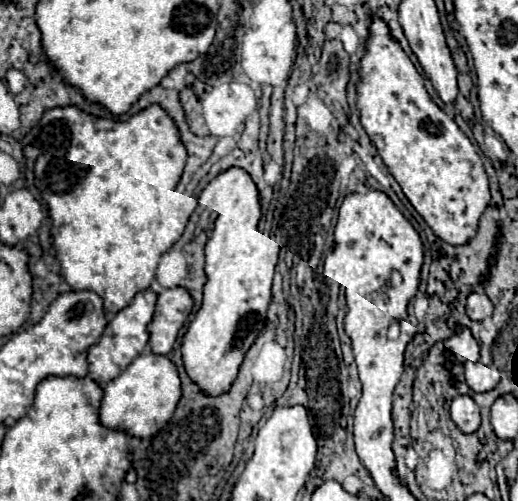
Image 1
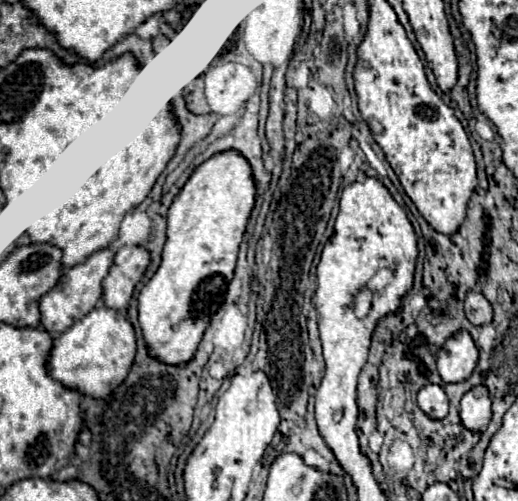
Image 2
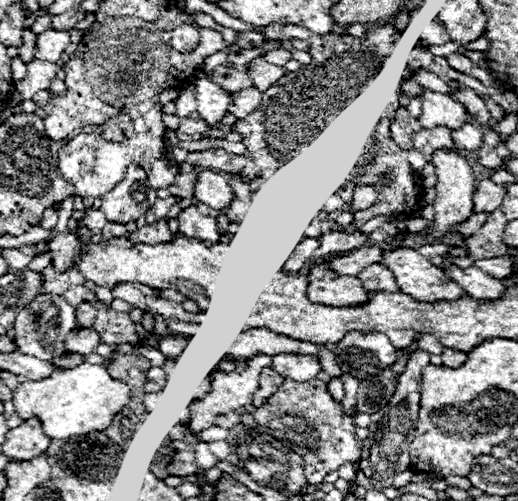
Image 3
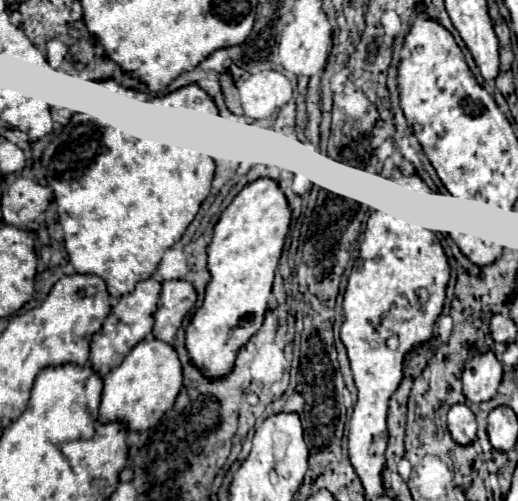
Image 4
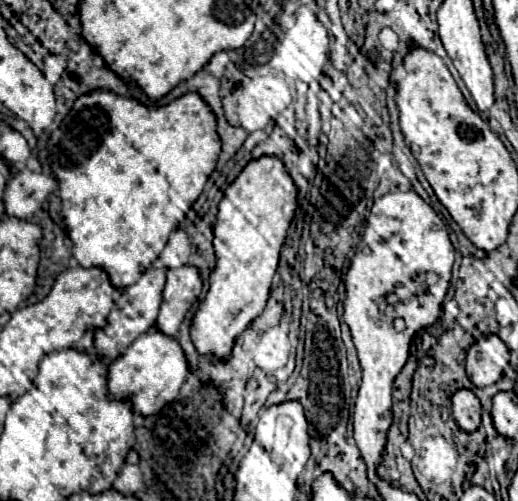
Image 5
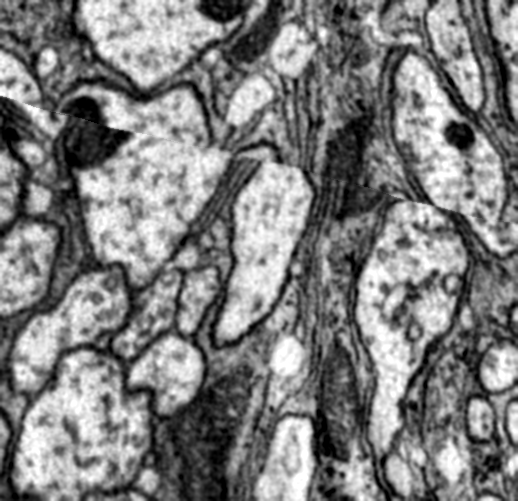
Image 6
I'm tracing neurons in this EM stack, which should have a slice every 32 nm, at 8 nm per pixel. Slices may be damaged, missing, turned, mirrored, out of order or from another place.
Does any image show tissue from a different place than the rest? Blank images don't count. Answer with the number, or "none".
3

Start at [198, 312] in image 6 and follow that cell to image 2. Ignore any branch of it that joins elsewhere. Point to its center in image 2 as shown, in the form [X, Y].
[130, 265]

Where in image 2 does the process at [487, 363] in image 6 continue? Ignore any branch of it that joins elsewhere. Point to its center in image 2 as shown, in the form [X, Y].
[457, 361]

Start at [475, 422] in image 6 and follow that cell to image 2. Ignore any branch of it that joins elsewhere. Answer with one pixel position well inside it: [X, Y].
[434, 403]

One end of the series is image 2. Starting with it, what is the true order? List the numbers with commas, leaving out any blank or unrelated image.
2, 1, 4, 5, 6

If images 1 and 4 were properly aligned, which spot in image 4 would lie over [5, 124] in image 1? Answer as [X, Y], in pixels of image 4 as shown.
[35, 125]

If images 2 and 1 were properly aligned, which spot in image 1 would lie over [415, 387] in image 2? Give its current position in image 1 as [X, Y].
[446, 398]

